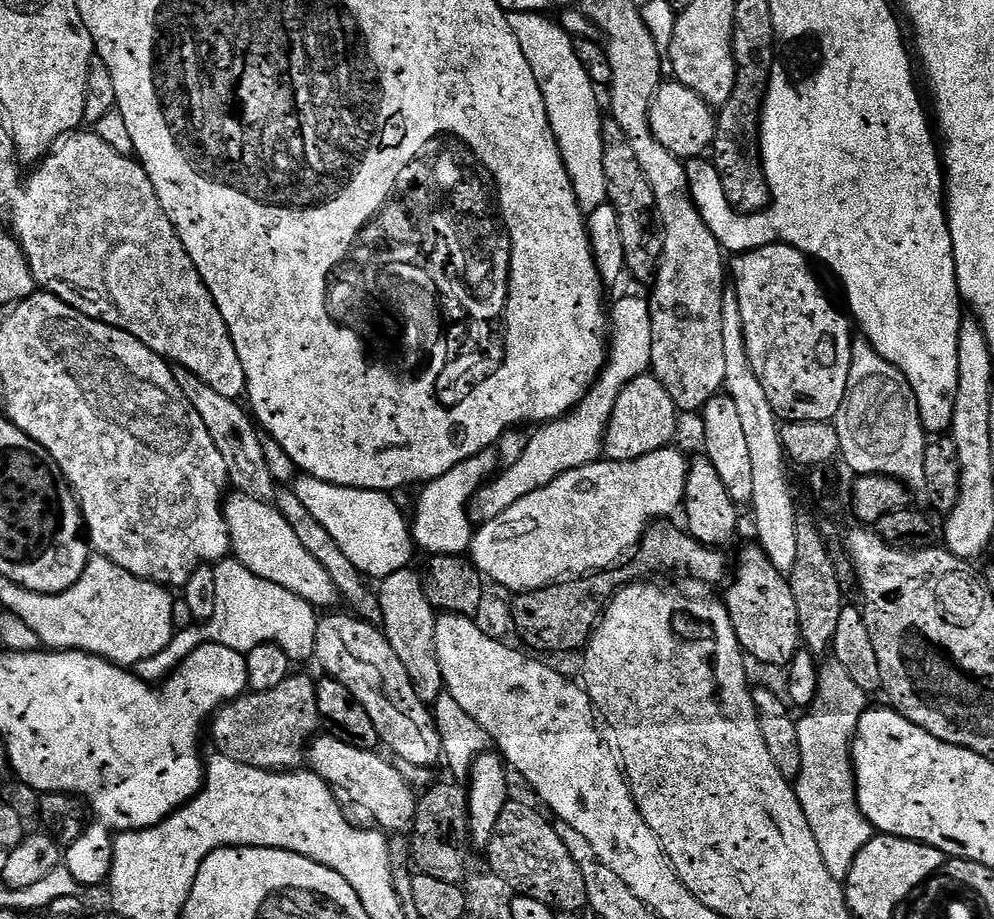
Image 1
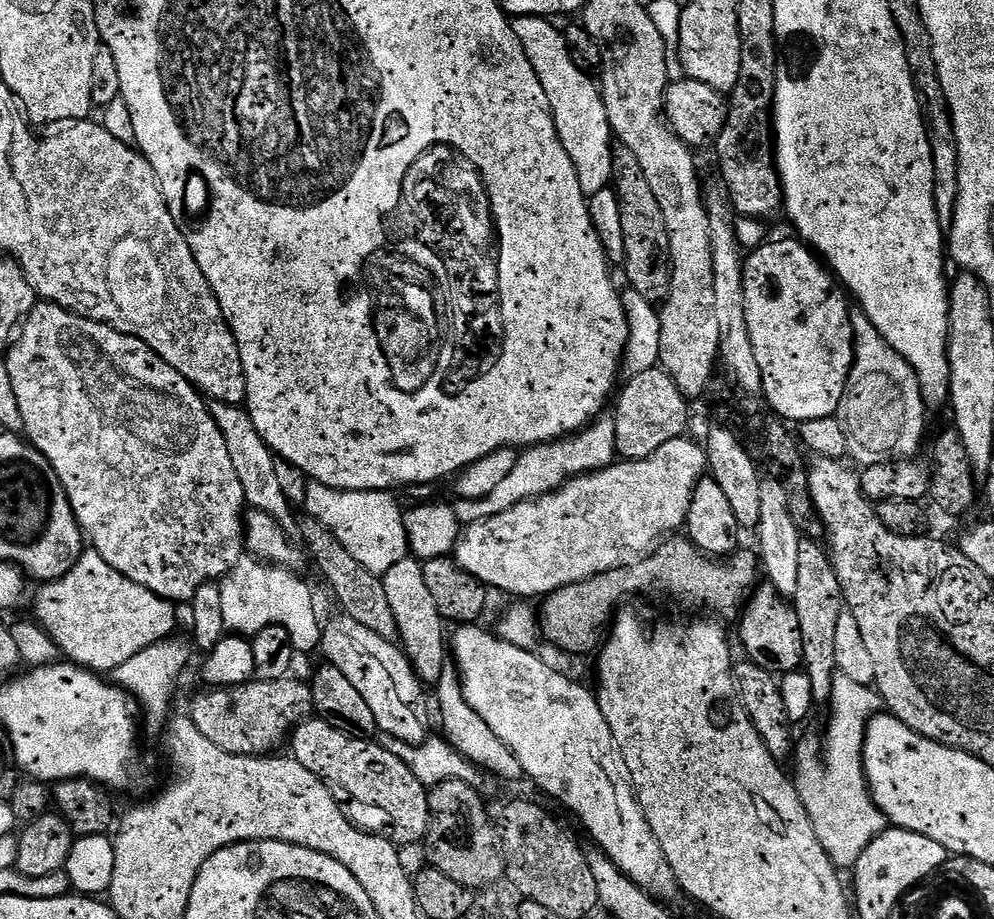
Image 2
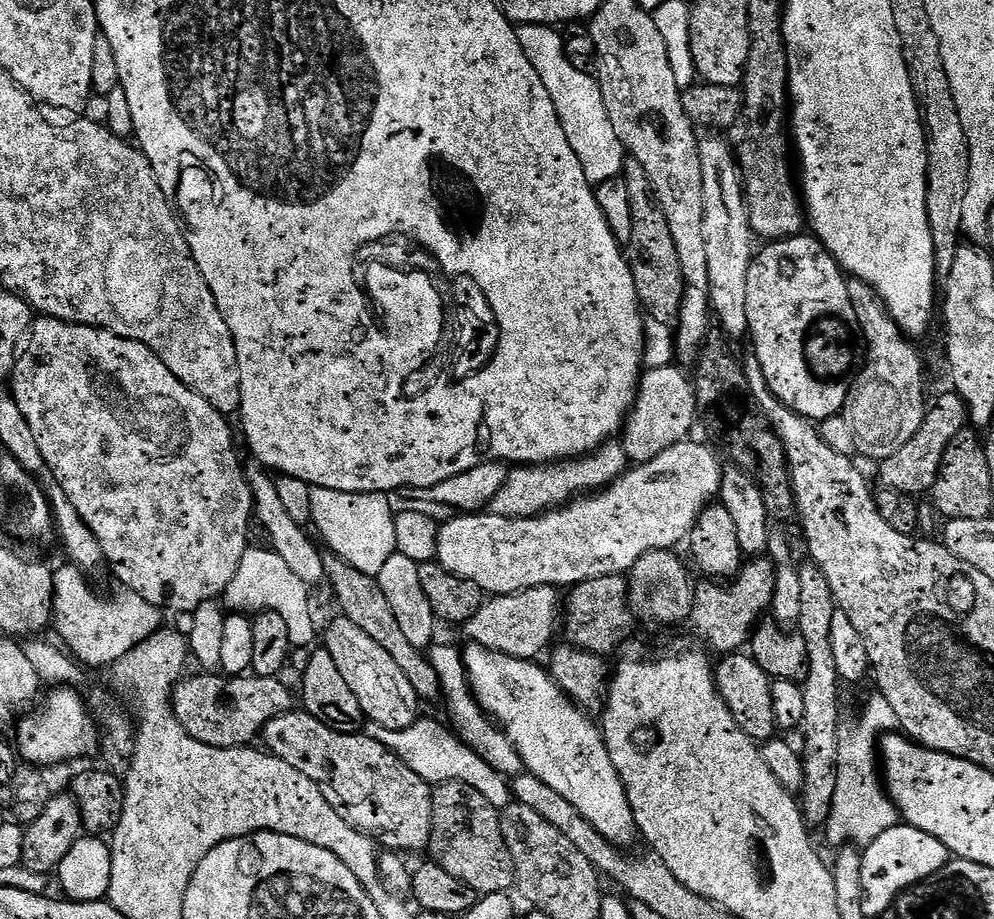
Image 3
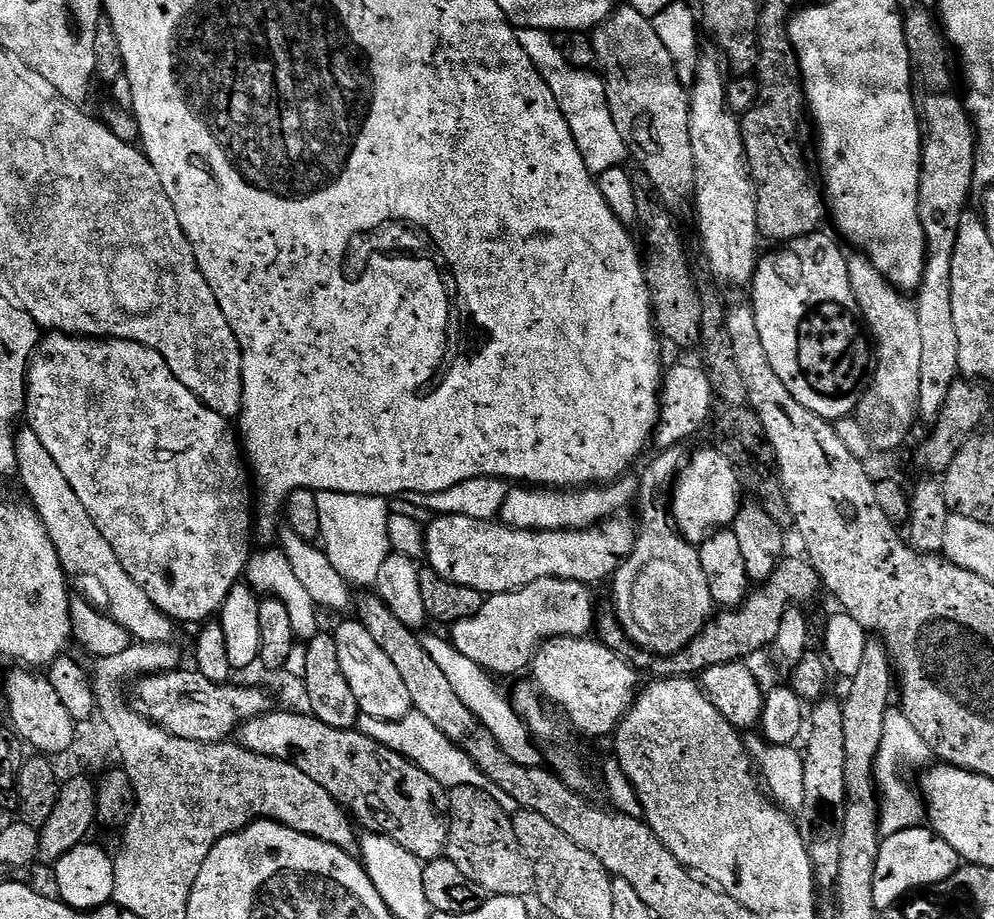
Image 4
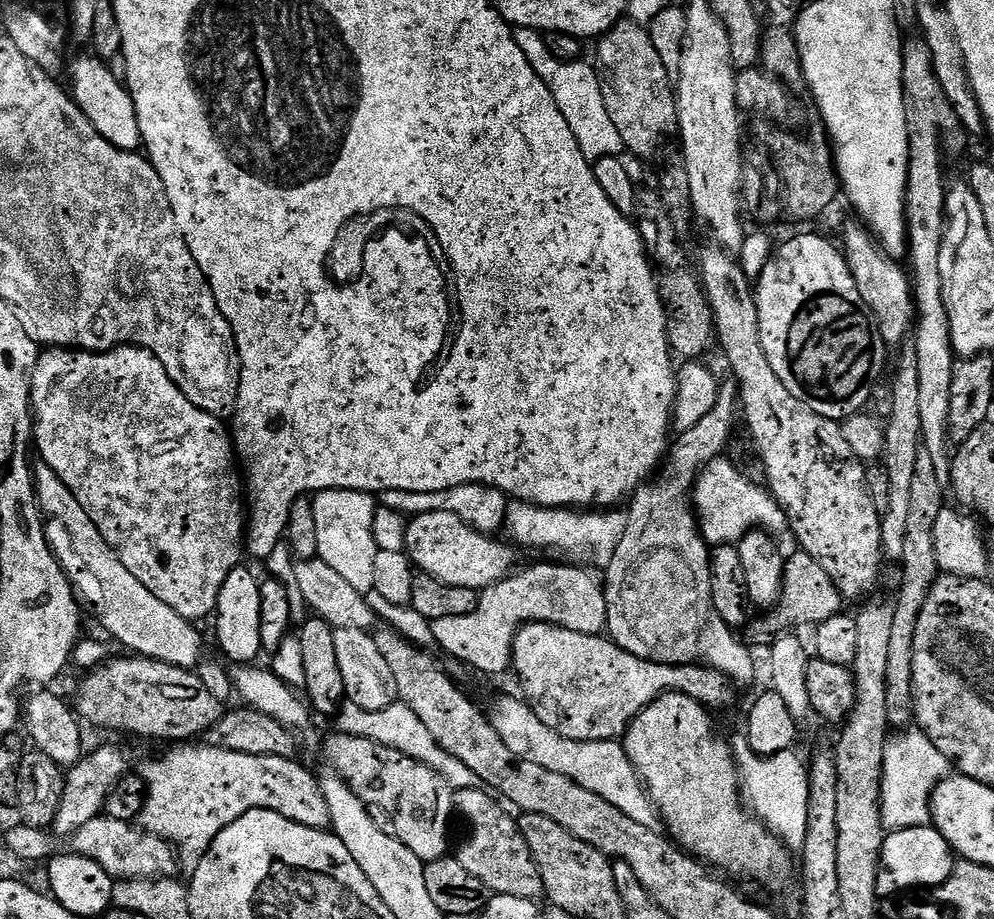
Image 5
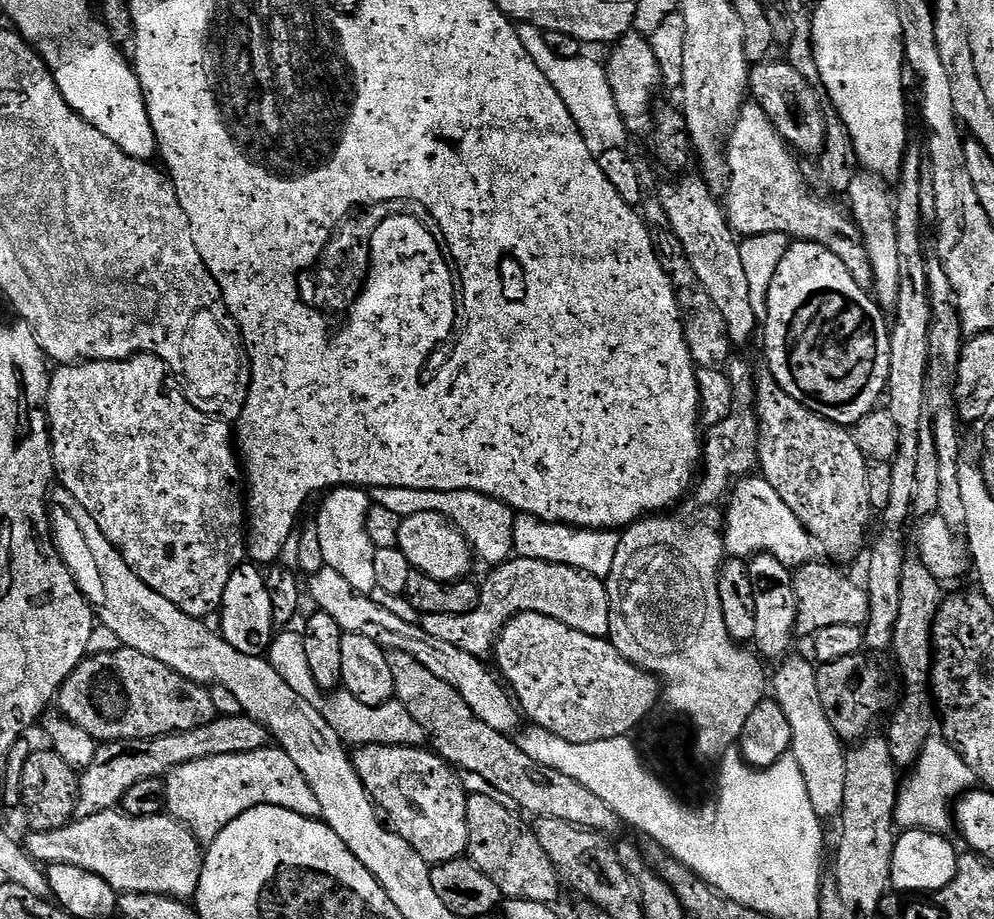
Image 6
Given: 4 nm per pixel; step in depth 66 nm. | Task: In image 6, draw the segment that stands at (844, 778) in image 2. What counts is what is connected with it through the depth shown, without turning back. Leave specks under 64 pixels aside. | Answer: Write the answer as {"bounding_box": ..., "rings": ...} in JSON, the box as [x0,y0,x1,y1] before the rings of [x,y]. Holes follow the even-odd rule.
{"bounding_box":[895,734,977,833],"rings":[[[932,734],[910,773],[912,777],[905,784],[903,781],[896,797],[895,823],[904,830],[920,828],[923,832],[951,833],[954,828],[954,801],[977,783],[974,769],[943,735]]]}

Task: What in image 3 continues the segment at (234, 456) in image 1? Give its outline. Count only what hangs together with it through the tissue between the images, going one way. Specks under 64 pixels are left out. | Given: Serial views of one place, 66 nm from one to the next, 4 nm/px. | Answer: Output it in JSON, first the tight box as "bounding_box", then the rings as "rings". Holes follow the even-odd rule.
{"bounding_box":[247,462,326,586],"rings":[[[255,462],[247,465],[248,485],[252,491],[252,503],[254,505],[254,516],[262,527],[268,531],[268,536],[272,539],[271,551],[277,552],[286,561],[286,566],[290,566],[293,574],[298,574],[302,583],[309,586],[315,584],[323,585],[326,577],[324,574],[324,552],[316,549],[317,541],[307,536],[305,529],[294,518],[290,518],[290,513],[285,509],[281,495],[278,494],[276,485],[277,477],[262,464]]]}

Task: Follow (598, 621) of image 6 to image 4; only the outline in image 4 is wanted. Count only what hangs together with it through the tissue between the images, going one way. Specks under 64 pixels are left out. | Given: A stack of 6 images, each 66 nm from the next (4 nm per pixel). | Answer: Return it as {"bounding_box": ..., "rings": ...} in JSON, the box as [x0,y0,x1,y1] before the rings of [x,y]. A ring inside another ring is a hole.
{"bounding_box":[450,578,598,676],"rings":[[[538,578],[538,582],[530,582],[530,586],[522,586],[513,592],[497,592],[489,595],[484,601],[482,610],[470,618],[462,618],[462,622],[451,625],[450,639],[458,654],[466,654],[470,662],[478,662],[485,672],[500,676],[512,676],[531,665],[536,652],[544,645],[545,640],[553,640],[559,636],[587,637],[593,631],[598,620],[598,607],[592,597],[593,589],[589,585],[566,578]]]}

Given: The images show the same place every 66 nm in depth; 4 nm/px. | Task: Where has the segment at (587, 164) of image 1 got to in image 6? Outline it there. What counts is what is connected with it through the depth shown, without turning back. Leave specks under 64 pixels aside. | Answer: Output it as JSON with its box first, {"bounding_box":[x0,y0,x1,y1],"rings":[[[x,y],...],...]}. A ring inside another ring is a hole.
{"bounding_box":[516,24,630,158],"rings":[[[516,24],[518,38],[522,38],[522,46],[526,46],[526,54],[534,58],[534,66],[546,74],[550,86],[558,90],[558,98],[566,102],[566,110],[574,118],[578,130],[582,134],[582,142],[586,142],[586,150],[590,150],[599,158],[606,150],[618,150],[627,145],[630,139],[628,127],[624,125],[622,114],[618,114],[618,102],[614,102],[614,90],[610,90],[608,69],[596,60],[587,60],[584,54],[574,58],[558,58],[550,46],[546,46],[544,32],[533,24]]]}

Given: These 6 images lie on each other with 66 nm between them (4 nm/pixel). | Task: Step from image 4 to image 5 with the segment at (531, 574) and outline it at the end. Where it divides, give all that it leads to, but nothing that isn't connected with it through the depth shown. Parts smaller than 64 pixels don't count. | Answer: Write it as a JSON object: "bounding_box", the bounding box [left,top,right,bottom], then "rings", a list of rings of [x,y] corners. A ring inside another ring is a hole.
{"bounding_box":[406,512,517,590],"rings":[[[427,512],[408,520],[406,551],[419,571],[438,578],[438,582],[483,590],[503,580],[517,567],[517,549],[503,539],[496,539],[500,538],[487,532],[475,532],[458,514]]]}

